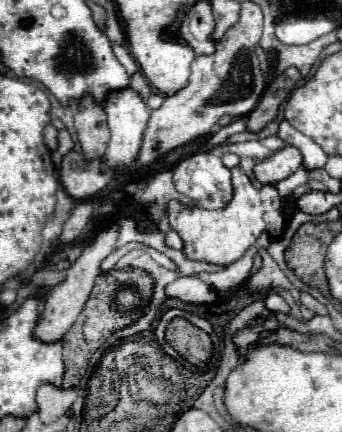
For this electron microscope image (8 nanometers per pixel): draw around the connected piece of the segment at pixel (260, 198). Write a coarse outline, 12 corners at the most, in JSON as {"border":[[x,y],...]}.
{"border":[[232,169],[228,207],[170,201],[170,227],[192,261],[230,265],[262,233],[284,231],[274,185]]}

